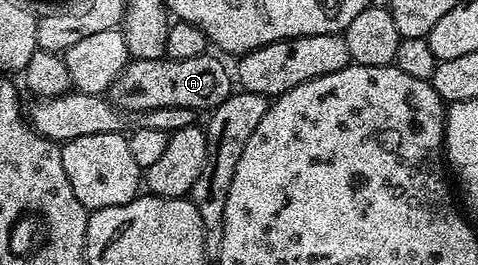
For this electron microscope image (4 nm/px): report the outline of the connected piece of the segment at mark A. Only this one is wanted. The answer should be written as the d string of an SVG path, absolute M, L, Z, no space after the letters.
M212 52L195 55L195 59L179 59L171 61L162 59L155 61L147 59L130 60L125 70L117 77L117 85L134 85L134 110L148 111L163 107L183 107L194 111L212 111L219 103L223 103L234 92L235 81L231 76L231 69L220 61L220 56L212 57Z

